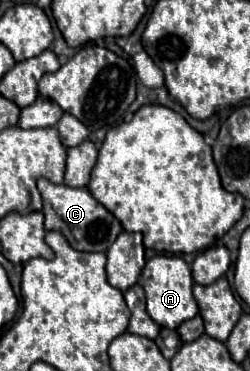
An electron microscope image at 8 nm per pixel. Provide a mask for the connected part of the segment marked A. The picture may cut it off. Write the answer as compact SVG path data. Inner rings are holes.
M156 255L146 261L142 275L138 279L138 285L142 285L146 293L146 305L148 305L148 315L156 319L160 327L166 329L178 329L180 323L194 319L198 315L198 305L192 297L192 273L184 259L172 257L172 255Z

